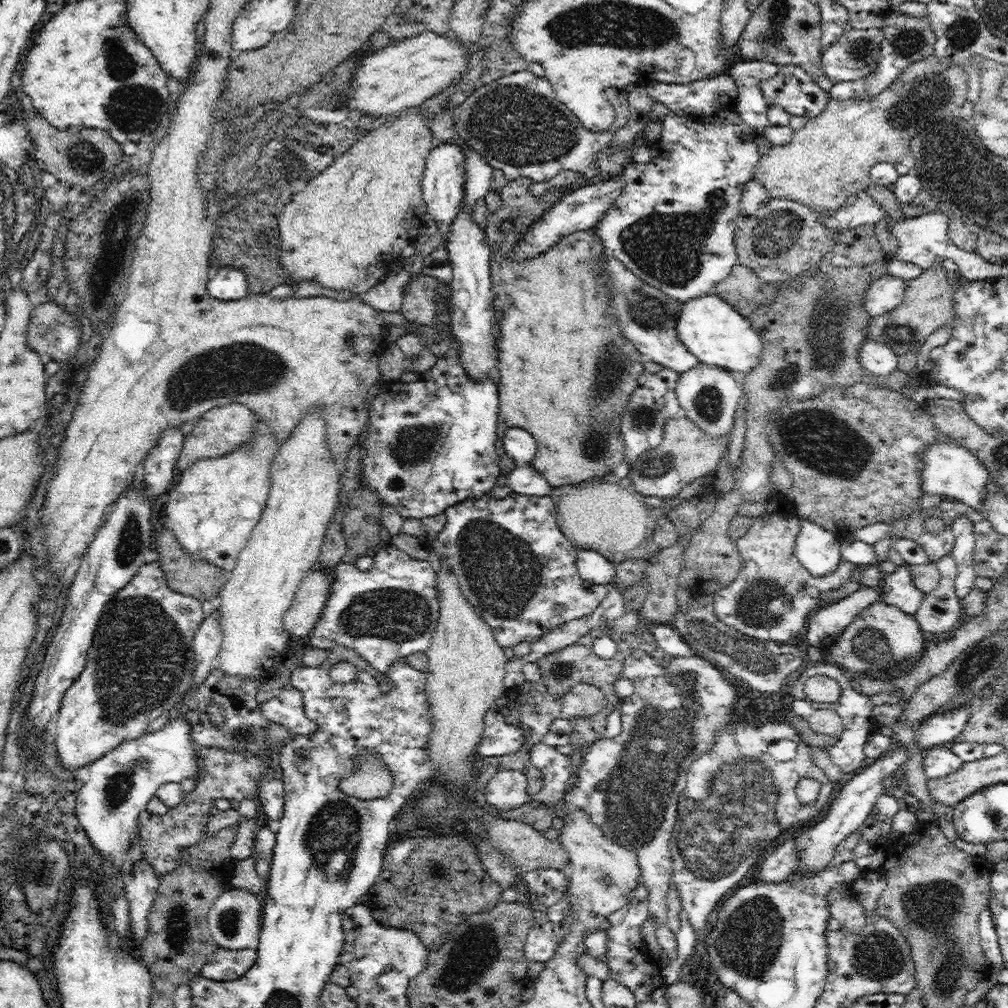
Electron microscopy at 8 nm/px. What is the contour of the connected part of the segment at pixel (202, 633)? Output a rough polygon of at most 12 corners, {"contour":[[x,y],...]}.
{"contour":[[220,599],[200,623],[193,638],[198,688],[219,656]]}

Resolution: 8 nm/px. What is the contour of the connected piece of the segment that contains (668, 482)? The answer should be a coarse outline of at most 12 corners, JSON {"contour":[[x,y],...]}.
{"contour":[[684,415],[627,480],[645,497],[673,498],[712,475],[727,442]]}

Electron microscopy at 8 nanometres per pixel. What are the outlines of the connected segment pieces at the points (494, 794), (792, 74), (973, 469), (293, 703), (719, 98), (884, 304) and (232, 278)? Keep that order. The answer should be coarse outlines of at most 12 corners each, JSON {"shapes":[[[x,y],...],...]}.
{"shapes":[[[500,771],[485,789],[487,802],[509,811],[530,802],[527,778]],[[798,65],[760,80],[769,106],[818,116],[827,92]],[[953,442],[927,446],[922,498],[961,500],[983,513],[994,482],[974,453]],[[292,686],[260,703],[264,718],[306,736],[317,724]],[[728,73],[646,89],[674,114],[723,122],[737,110]],[[884,274],[866,291],[870,317],[888,313],[906,296],[907,281]],[[222,266],[207,282],[207,293],[220,301],[247,296],[247,278]]]}

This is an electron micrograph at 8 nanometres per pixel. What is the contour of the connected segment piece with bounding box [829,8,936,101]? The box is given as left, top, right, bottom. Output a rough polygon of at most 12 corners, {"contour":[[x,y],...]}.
{"contour":[[899,8],[884,20],[879,62],[860,80],[833,81],[836,101],[871,100],[909,64],[934,55],[928,17]]}

